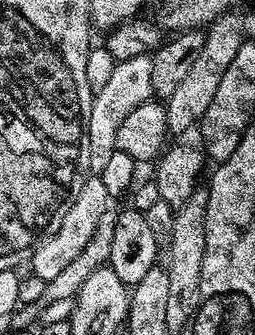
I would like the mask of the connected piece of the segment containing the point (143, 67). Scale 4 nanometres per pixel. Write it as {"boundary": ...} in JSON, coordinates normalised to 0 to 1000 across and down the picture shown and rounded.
{"boundary":[[[588,164],[471,179],[447,200],[424,221],[420,242],[392,263],[384,254],[369,278],[341,367],[357,513],[373,519],[400,519],[412,484],[427,484],[427,469],[459,451],[451,427],[475,364],[490,364],[490,349],[510,334],[537,328],[537,316],[553,316],[600,287],[600,185]]]}

